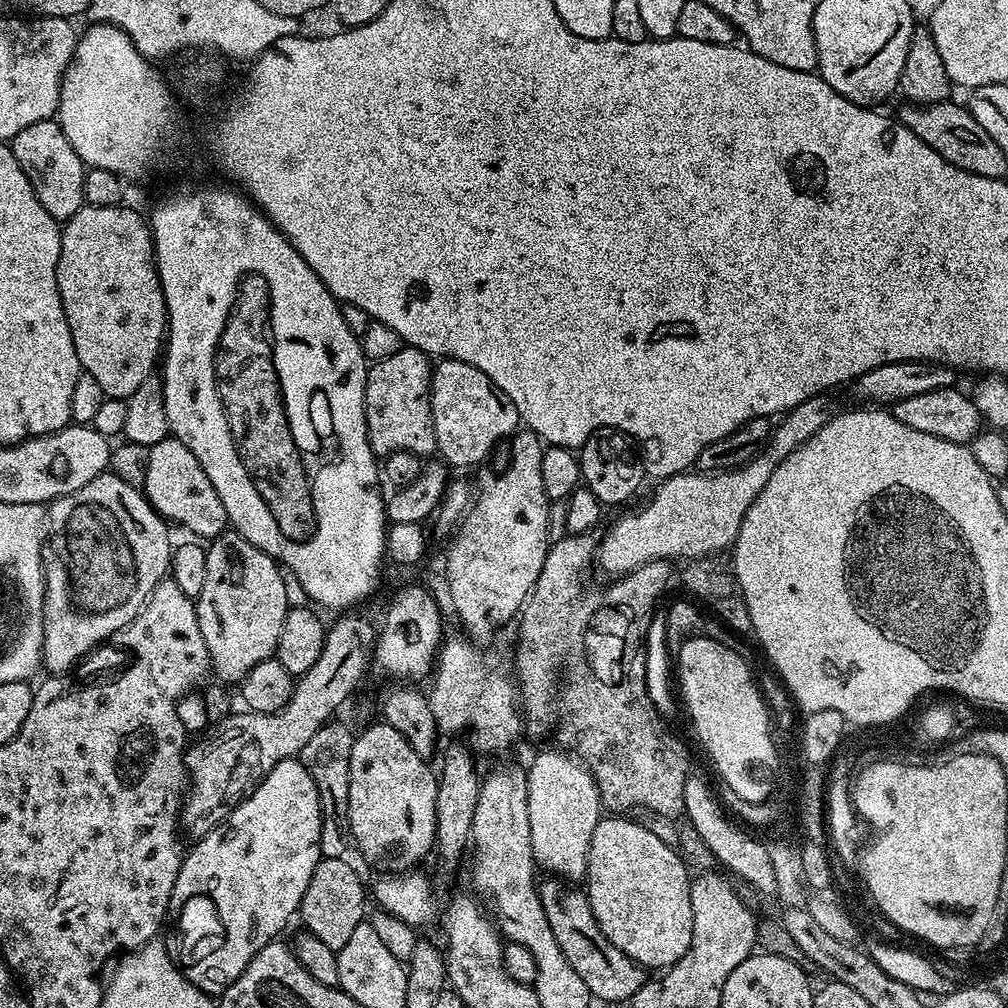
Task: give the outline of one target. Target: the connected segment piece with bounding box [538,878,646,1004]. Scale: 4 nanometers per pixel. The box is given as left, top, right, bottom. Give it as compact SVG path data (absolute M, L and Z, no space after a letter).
M548 878L538 888L542 910L550 930L554 932L555 941L562 946L566 962L574 966L578 978L586 982L586 990L590 990L593 998L605 1000L608 1004L616 1004L619 1000L631 1001L632 996L644 985L645 969L606 939L594 918L587 895L583 891L575 892L572 888L575 887L571 883L560 878Z

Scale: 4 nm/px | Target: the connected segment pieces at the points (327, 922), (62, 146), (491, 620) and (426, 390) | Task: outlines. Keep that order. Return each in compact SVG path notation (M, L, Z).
M322 858L318 862L314 875L310 877L310 886L306 886L306 894L302 894L298 913L299 919L304 919L303 927L306 931L337 953L354 935L355 928L366 920L366 884L364 888L359 874L346 861L344 858Z
M53 118L34 122L34 126L26 126L10 142L14 158L18 158L18 166L22 174L30 182L34 194L38 194L38 202L42 202L46 214L58 222L69 220L78 210L85 207L84 173L86 165L82 158L70 146L70 138L62 130L60 121Z
M517 430L503 441L493 451L490 459L479 469L480 477L474 480L475 496L474 503L468 512L464 515L464 519L460 521L454 535L447 541L448 557L444 560L444 576L448 579L448 596L452 599L452 608L456 611L456 616L460 619L460 624L465 628L467 639L474 644L480 646L482 642L491 638L503 624L508 624L517 619L518 613L523 609L527 599L532 594L532 588L538 582L538 574L542 574L542 562L546 562L546 554L550 547L550 539L548 540L548 507L550 501L546 494L546 488L542 486L542 454L545 445L539 436L535 436L533 432L527 430Z
M407 346L398 350L398 354L390 354L390 358L382 358L369 367L364 391L364 413L368 441L377 458L391 456L393 452L409 452L428 458L428 455L436 452L430 406L433 367L433 361L427 354Z

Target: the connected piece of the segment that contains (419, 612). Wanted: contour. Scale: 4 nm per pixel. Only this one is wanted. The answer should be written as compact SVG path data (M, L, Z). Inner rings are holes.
M404 588L388 604L384 621L379 621L374 645L374 664L386 675L400 682L420 682L434 668L434 657L440 650L440 608L424 588Z

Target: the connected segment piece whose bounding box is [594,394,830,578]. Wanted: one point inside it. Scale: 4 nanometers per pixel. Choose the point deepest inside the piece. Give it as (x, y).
(695, 514)

